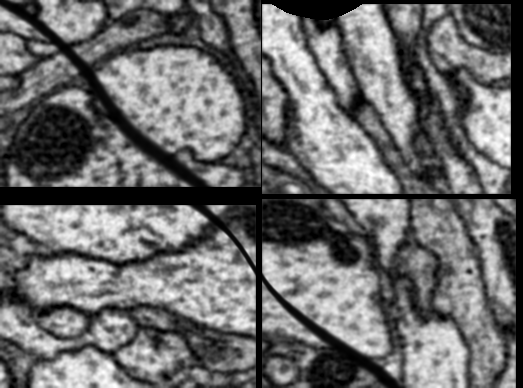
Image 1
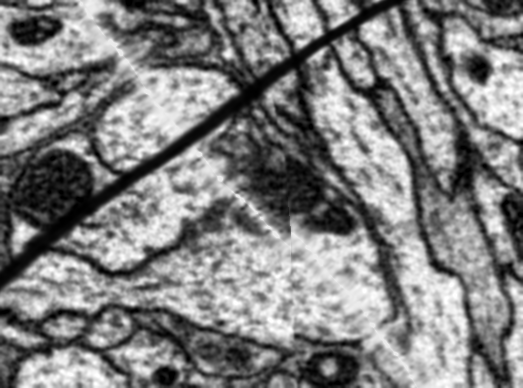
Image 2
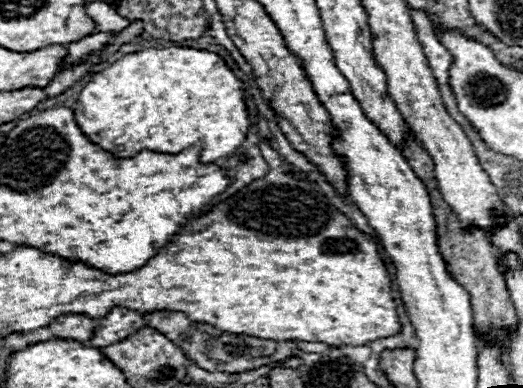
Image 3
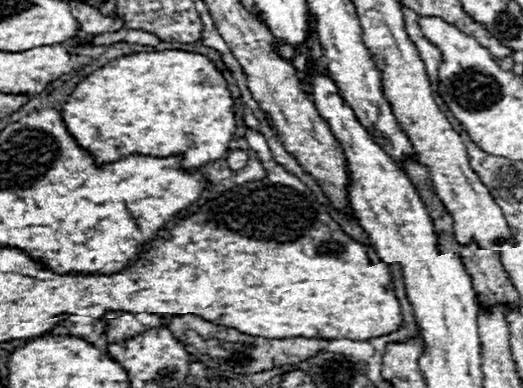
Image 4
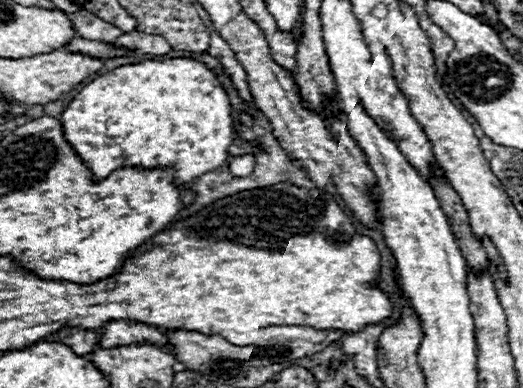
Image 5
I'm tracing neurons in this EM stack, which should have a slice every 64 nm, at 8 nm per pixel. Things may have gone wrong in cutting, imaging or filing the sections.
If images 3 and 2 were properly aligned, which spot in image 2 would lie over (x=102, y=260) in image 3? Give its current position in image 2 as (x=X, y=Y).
(x=97, y=259)

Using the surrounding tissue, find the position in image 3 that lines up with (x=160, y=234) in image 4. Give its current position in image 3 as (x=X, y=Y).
(x=168, y=233)

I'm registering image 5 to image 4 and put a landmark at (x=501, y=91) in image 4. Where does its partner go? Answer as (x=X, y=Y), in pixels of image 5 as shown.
(x=513, y=82)

